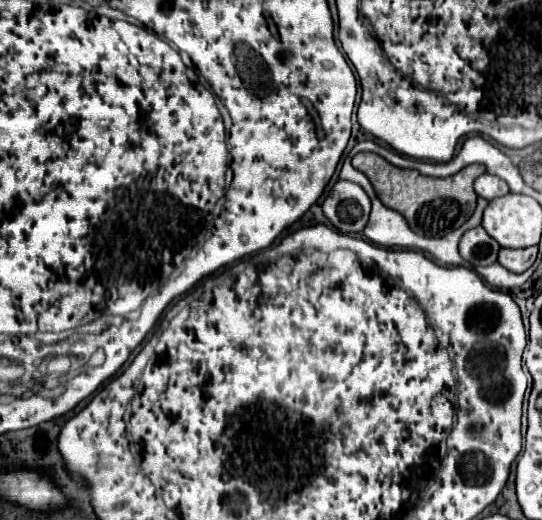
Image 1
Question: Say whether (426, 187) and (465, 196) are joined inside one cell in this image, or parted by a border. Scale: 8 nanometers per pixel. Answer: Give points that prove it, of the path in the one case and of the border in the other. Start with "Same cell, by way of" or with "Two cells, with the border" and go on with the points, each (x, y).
Same cell, by way of (446, 193)

